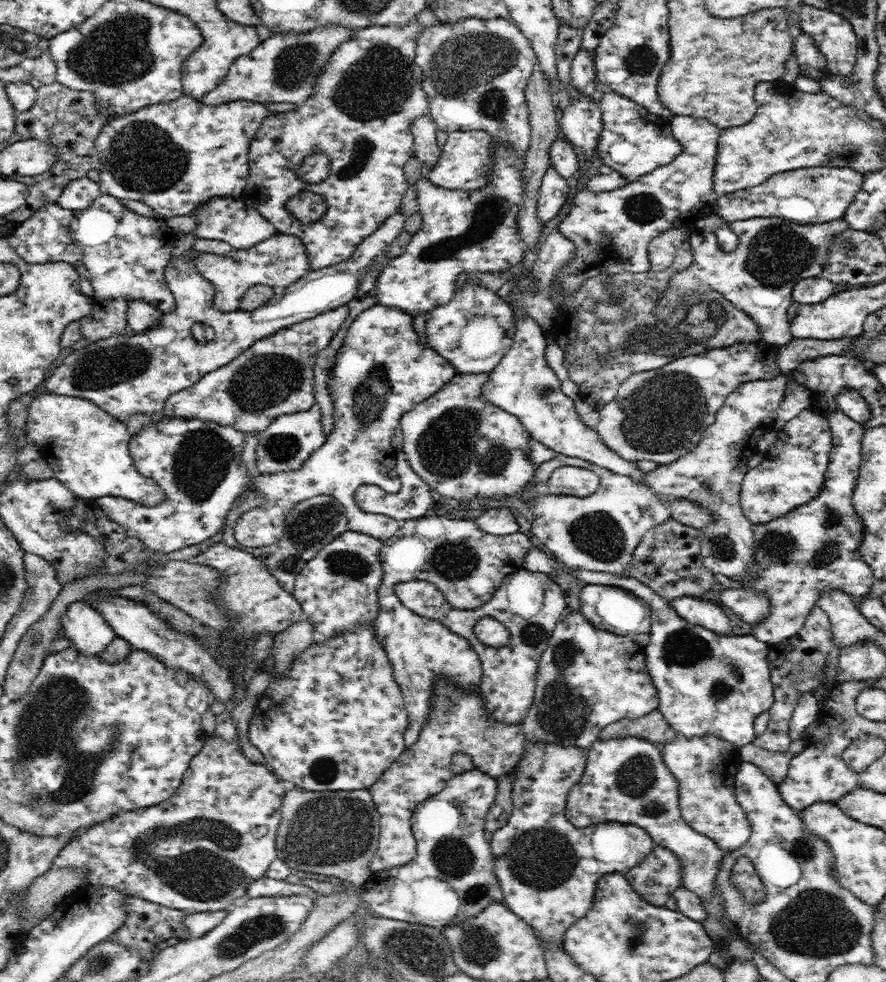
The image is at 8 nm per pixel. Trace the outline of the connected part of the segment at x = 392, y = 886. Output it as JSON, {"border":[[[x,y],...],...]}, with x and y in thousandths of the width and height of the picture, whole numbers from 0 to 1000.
{"border":[[[535,782],[533,784],[512,788],[511,791],[505,796],[501,804],[498,804],[494,809],[482,813],[481,816],[474,817],[472,821],[467,824],[464,831],[463,841],[465,844],[465,849],[471,857],[471,870],[460,880],[450,883],[440,884],[433,889],[419,889],[415,896],[409,902],[409,919],[411,920],[411,925],[422,931],[429,931],[431,934],[436,934],[442,937],[451,937],[462,940],[479,941],[481,943],[489,943],[492,945],[509,944],[510,942],[517,942],[527,935],[536,934],[537,931],[543,930],[546,925],[549,925],[553,920],[569,920],[568,908],[559,891],[559,874],[555,871],[555,864],[552,854],[547,849],[547,833],[550,832],[550,827],[553,825],[555,818],[558,817],[561,808],[562,795],[560,792]]]}

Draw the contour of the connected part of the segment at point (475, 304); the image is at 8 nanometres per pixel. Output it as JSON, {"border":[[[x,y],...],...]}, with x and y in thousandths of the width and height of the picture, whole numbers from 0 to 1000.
{"border":[[[528,286],[506,310],[480,320],[481,351],[508,368],[517,381],[552,381],[578,352],[580,324],[578,312],[560,297]]]}

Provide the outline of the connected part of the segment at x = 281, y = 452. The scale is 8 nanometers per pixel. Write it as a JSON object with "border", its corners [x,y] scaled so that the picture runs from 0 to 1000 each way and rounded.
{"border":[[[357,410],[352,415],[332,422],[316,422],[305,430],[300,438],[290,442],[290,447],[289,477],[293,482],[312,483],[321,479],[336,479],[343,468],[368,450],[361,412]]]}

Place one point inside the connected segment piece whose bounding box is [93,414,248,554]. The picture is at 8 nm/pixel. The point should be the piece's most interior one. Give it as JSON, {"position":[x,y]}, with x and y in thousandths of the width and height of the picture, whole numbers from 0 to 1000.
{"position":[223,473]}

